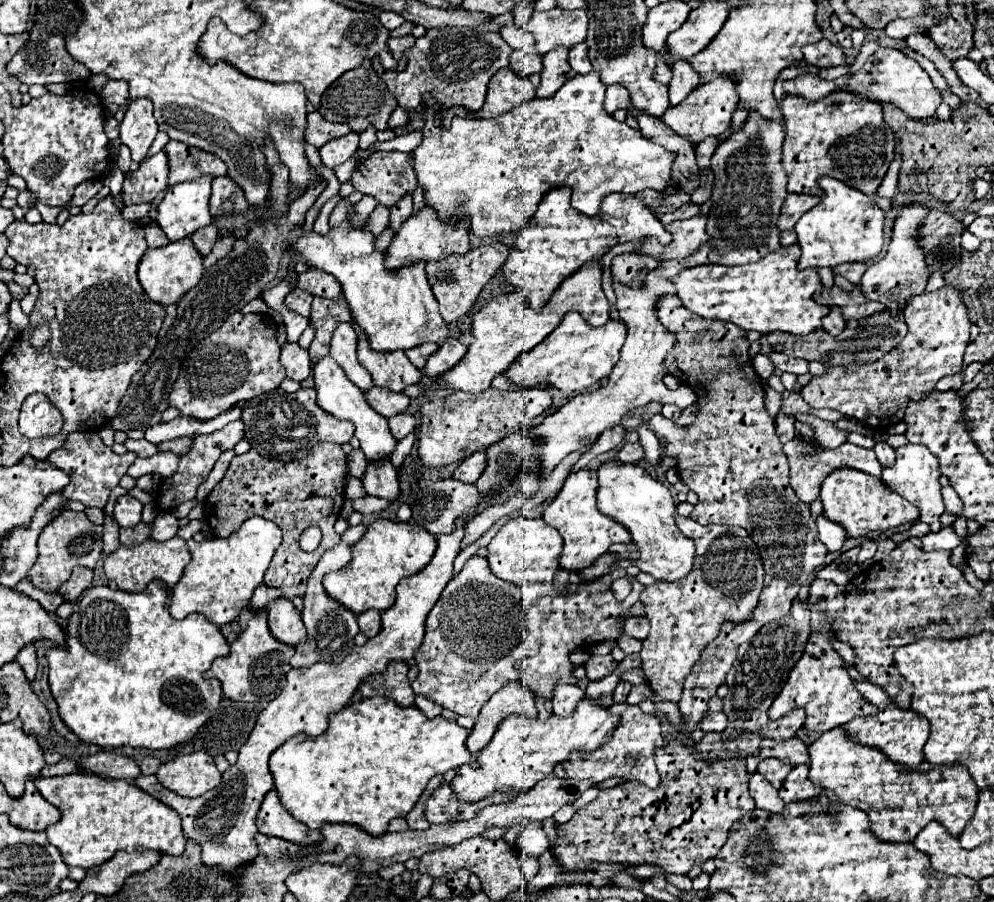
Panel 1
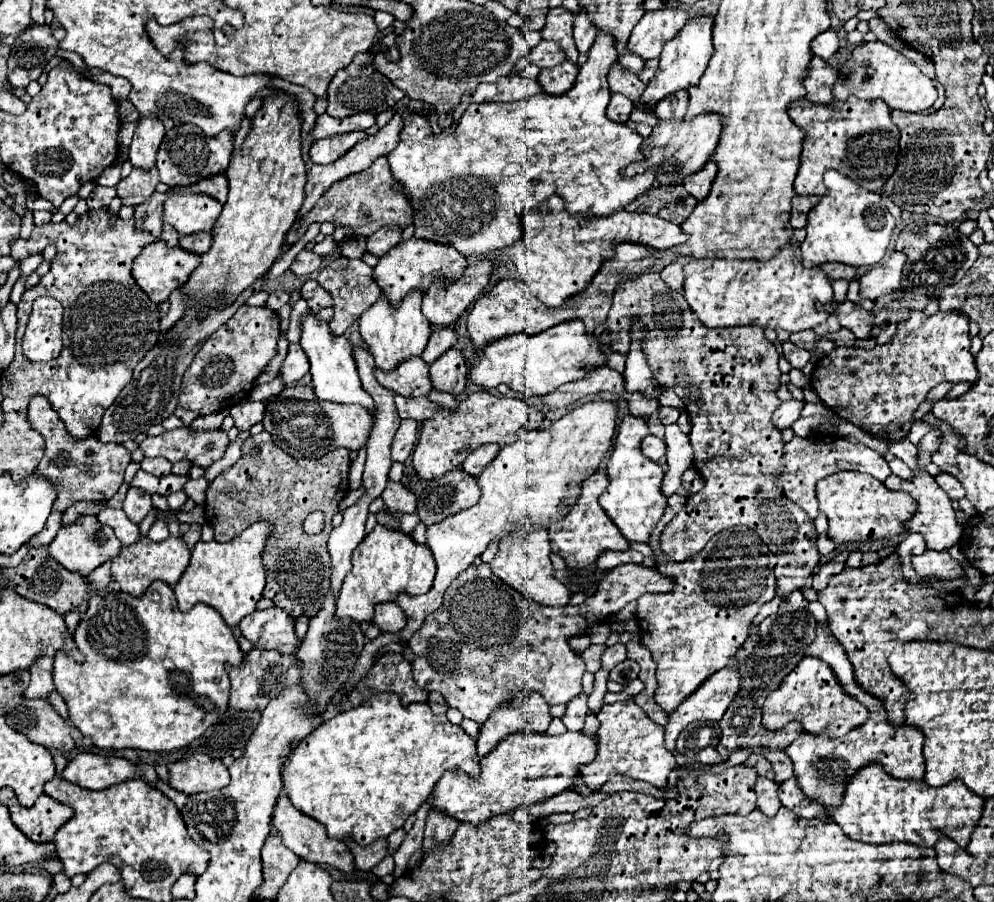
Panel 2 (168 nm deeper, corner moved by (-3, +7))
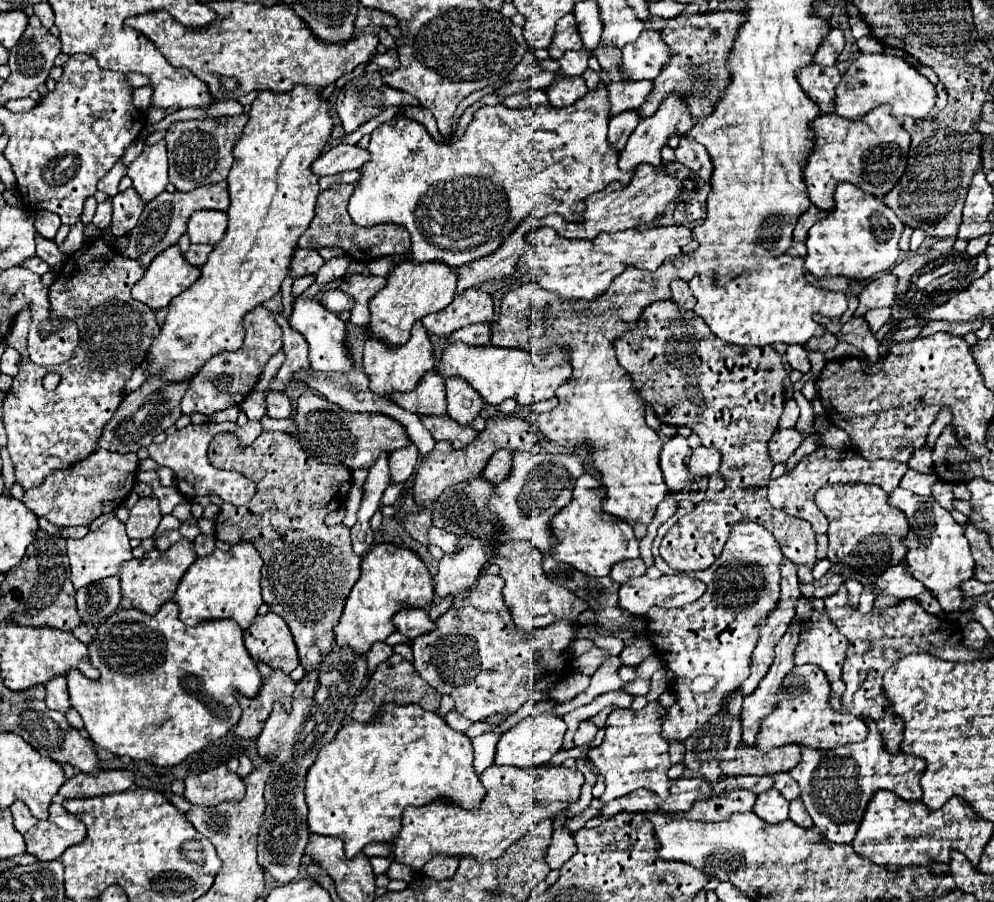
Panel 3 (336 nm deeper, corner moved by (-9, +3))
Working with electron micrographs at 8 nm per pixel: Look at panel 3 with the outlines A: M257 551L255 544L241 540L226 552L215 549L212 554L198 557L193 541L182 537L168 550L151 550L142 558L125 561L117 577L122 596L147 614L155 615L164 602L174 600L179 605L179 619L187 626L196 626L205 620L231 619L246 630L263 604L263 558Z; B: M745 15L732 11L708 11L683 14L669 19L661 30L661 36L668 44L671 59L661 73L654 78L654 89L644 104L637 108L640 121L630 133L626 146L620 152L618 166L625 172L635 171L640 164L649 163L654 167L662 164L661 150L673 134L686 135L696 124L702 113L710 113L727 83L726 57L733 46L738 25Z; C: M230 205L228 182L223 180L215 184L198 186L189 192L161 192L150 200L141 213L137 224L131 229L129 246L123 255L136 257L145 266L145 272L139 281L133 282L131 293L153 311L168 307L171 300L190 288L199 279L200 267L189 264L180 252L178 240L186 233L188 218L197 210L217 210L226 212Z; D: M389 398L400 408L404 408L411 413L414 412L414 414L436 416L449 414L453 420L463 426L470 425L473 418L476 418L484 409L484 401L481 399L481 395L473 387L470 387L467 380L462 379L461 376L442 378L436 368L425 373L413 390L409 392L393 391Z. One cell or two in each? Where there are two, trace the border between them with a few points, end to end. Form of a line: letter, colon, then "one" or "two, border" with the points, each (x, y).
A: two, border (197, 556), (178, 582), (173, 599)
B: two, border (640, 117), (652, 112), (668, 93), (678, 91), (686, 95), (689, 111), (695, 119)
C: two, border (177, 244), (169, 245), (161, 251), (148, 264), (146, 269)
D: two, border (444, 378), (445, 395), (446, 412)

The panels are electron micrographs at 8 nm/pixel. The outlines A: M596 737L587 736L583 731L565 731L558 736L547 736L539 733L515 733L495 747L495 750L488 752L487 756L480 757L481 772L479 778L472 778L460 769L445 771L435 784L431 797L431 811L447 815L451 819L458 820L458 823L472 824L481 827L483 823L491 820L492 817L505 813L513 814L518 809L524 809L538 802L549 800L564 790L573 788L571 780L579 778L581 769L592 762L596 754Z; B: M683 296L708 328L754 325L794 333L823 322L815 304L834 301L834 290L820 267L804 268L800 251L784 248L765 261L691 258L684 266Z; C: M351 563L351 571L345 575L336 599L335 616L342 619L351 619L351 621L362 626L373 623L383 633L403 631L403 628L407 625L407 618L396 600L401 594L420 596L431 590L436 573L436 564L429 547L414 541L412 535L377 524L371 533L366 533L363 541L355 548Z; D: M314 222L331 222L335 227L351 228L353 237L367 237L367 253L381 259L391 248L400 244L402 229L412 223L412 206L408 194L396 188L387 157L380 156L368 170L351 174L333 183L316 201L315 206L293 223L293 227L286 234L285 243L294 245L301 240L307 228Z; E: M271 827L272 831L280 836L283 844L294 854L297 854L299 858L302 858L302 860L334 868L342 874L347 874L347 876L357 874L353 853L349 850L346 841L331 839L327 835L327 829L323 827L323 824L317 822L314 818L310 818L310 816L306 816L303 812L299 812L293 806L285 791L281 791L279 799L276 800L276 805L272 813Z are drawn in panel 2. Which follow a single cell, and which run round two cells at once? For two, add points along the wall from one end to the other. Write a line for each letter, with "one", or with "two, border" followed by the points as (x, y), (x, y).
A: one
B: one
C: two, border (395, 601), (379, 603), (374, 608), (372, 622)
D: two, border (401, 229), (396, 226), (380, 227), (367, 237)
E: one

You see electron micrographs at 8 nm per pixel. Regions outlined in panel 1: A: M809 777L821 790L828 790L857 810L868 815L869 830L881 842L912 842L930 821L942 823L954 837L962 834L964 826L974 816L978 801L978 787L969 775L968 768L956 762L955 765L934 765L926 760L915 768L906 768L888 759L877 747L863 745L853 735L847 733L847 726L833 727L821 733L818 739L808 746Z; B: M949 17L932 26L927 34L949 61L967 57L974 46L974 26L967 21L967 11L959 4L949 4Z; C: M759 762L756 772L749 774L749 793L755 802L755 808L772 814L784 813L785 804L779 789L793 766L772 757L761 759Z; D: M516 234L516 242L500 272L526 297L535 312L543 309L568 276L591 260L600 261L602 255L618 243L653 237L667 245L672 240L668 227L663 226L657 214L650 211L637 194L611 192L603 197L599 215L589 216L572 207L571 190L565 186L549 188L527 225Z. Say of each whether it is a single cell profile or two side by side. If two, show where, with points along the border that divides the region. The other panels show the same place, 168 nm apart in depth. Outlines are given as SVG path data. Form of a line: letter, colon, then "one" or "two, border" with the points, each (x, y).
A: one
B: one
C: two, border (756, 772), (759, 772), (778, 790)
D: one

